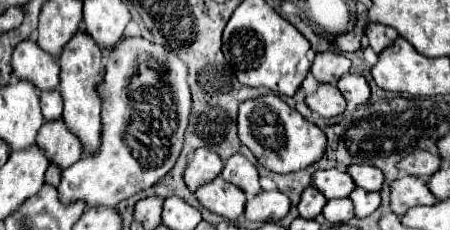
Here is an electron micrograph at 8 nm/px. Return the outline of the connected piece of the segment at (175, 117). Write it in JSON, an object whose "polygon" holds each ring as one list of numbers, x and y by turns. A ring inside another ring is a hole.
{"polygon":[[141,36,121,38,117,46,111,48,105,64,103,80,97,88,103,108,101,108,101,146,87,158,83,156,75,164,63,170,59,196,63,202,85,200,89,206,105,204,117,206,121,200,143,192,157,184,173,166,181,154,189,114,191,114,191,90,187,84,187,62,179,56,169,54,159,44,153,44],[149,58,163,60,163,80,169,84,173,94,171,110,153,110,153,104,145,100,137,102,135,96,129,96,131,78,137,74,141,62]]}

